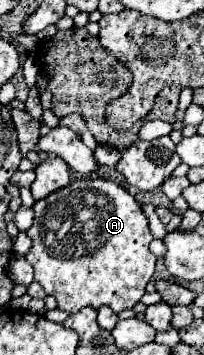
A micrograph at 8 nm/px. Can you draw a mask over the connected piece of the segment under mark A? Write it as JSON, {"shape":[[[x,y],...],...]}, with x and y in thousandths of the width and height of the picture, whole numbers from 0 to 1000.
{"shape":[[[510,501],[353,507],[333,524],[186,563],[157,592],[167,631],[127,654],[157,676],[157,699],[127,710],[127,732],[167,755],[167,789],[225,817],[225,828],[275,839],[294,873],[373,885],[412,862],[539,862],[559,879],[588,879],[686,851],[716,800],[755,772],[765,721],[725,704],[755,665],[686,575],[627,535]]]}

